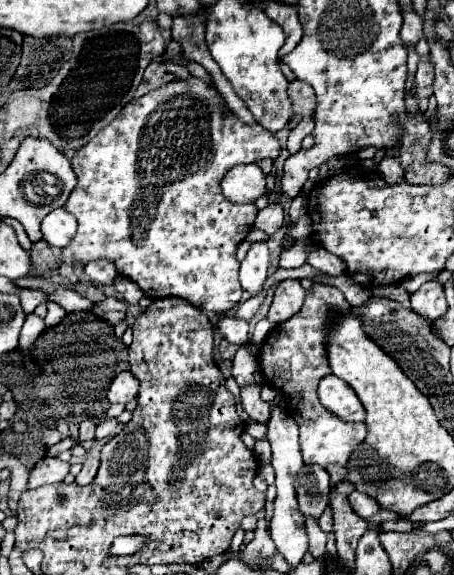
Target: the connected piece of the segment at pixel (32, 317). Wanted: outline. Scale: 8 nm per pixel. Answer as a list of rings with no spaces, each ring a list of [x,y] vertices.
[[[29,314],[23,330],[21,330],[21,338],[19,338],[19,348],[31,348],[31,344],[37,340],[37,336],[45,330],[45,322],[43,318],[39,318],[37,314]]]

